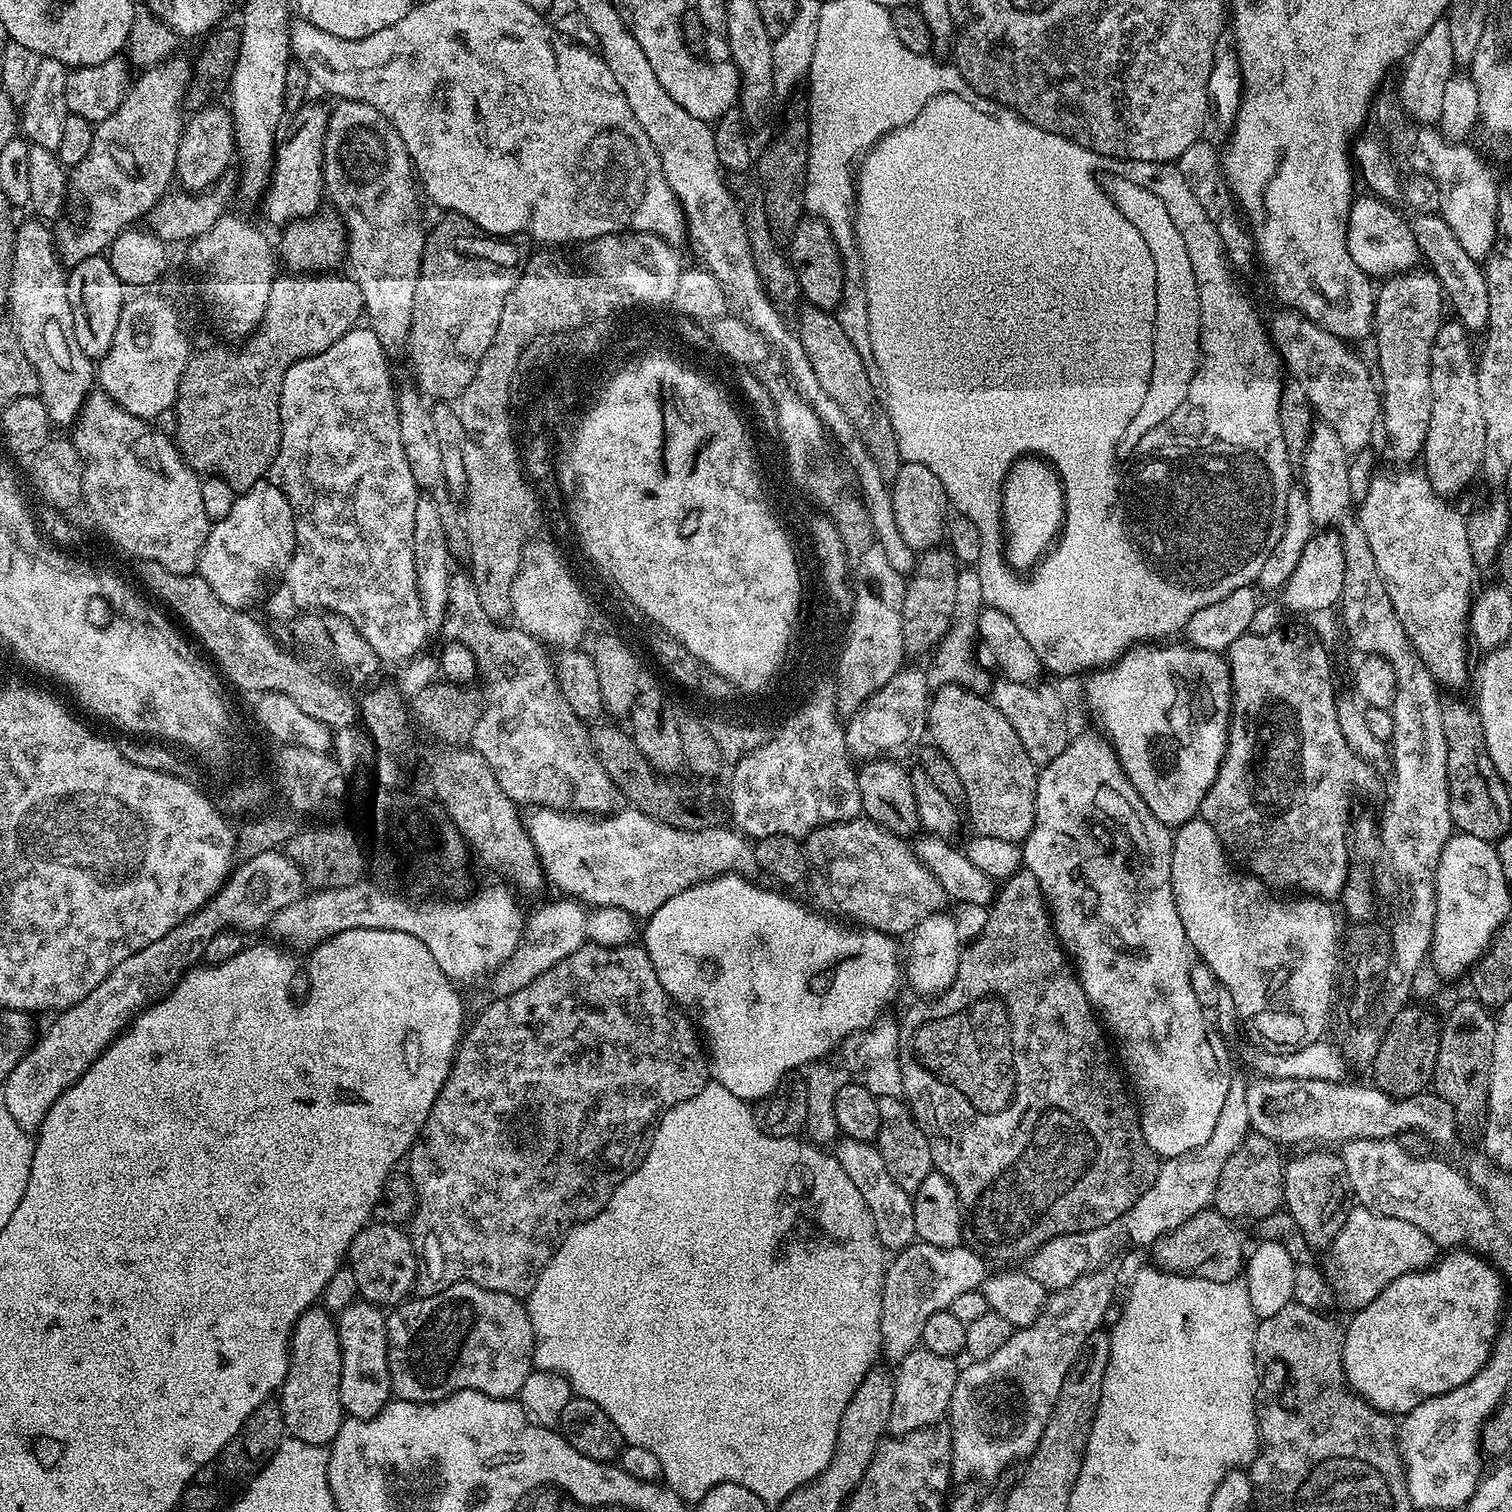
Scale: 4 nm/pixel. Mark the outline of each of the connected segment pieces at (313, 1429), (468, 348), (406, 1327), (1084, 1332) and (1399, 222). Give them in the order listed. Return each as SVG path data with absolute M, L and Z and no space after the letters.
M324 1306L308 1308L292 1331L288 1373L284 1385L278 1390L278 1403L284 1413L288 1436L297 1436L302 1442L311 1444L331 1445L346 1419L340 1401L341 1374L342 1350L333 1313Z
M444 214L441 217L424 237L424 256L420 260L420 276L416 280L406 343L409 344L417 389L425 397L453 401L459 399L474 378L484 351L489 349L488 340L495 338L496 331L505 319L505 315L496 312L496 308L500 308L504 293L513 293L516 268L512 264L514 251L507 239L483 232L465 216Z
M469 1280L462 1283L454 1283L446 1288L446 1294L440 1291L432 1296L416 1296L393 1307L387 1313L388 1330L388 1365L390 1366L390 1378L392 1395L402 1401L418 1401L419 1404L428 1404L440 1400L441 1389L425 1386L421 1379L410 1374L404 1350L416 1332L416 1328L422 1324L422 1320L428 1316L432 1308L436 1308L442 1300L458 1296L471 1297L479 1308L480 1319L477 1332L472 1333L468 1340L467 1348L461 1357L459 1367L452 1372L451 1379L443 1384L441 1389L447 1389L451 1395L455 1392L465 1392L472 1389L475 1392L493 1396L499 1400L509 1399L514 1390L519 1389L526 1378L534 1371L532 1355L536 1349L536 1335L532 1329L532 1319L528 1317L527 1307L522 1306L521 1301L510 1294L502 1294L494 1290L486 1290Z
M1108 1270L1089 1272L1068 1288L1053 1291L1047 1297L1044 1311L1037 1320L1025 1328L1015 1329L1010 1342L990 1354L990 1358L972 1360L960 1368L960 1377L956 1380L952 1401L946 1413L952 1434L952 1474L957 1481L968 1480L971 1476L992 1480L1002 1475L1015 1460L1028 1460L1046 1430L1047 1420L1051 1418L1067 1372L1090 1334L1102 1328L1115 1292L1116 1280Z
M1375 194L1367 195L1357 195L1353 199L1348 215L1350 258L1354 258L1360 269L1373 278L1399 276L1402 272L1412 271L1421 263L1422 251L1418 246L1418 238L1414 238L1409 217L1395 212L1389 201L1382 200Z

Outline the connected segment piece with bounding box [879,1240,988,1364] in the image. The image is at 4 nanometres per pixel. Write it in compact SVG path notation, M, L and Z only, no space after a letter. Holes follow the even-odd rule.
M919 1240L912 1243L912 1256L916 1256L912 1264L936 1264L936 1272L932 1272L932 1280L936 1280L936 1292L924 1292L928 1276L892 1276L889 1271L889 1275L884 1277L883 1286L888 1288L888 1292L882 1298L879 1332L881 1353L892 1360L891 1363L899 1363L906 1354L919 1347L924 1326L932 1314L951 1309L953 1300L958 1296L981 1287L988 1274L985 1257L964 1247L962 1244L951 1248L938 1247ZM900 1332L904 1336L900 1336Z

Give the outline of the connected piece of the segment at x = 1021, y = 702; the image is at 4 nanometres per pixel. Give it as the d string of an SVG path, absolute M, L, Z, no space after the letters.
M1000 678L992 686L993 704L1005 715L1021 739L1023 748L1040 768L1062 754L1070 739L1067 698L1061 696L1056 689L1042 685L1016 683Z

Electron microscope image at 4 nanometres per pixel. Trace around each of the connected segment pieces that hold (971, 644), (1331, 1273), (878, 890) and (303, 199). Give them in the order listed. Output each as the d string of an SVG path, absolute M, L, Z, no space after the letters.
M960 580L950 627L933 651L930 668L927 667L925 671L931 689L939 690L948 684L960 684L981 694L991 689L992 678L989 678L987 672L978 667L973 660L973 651L978 647L979 616L984 605L979 580Z
M1357 1205L1349 1210L1345 1225L1338 1231L1330 1247L1332 1261L1326 1267L1327 1283L1331 1291L1351 1310L1363 1310L1392 1282L1395 1278L1404 1277L1408 1273L1423 1272L1431 1268L1438 1258L1438 1247L1418 1226L1394 1217L1388 1217Z
M859 816L843 824L816 828L806 837L804 849L813 865L815 863L824 868L828 890L839 908L850 916L849 919L891 936L906 936L913 933L924 919L943 911L948 903L948 895L937 877L916 857L913 849L905 844L907 843L901 837L875 821Z
M312 104L304 108L300 116L304 121L292 132L292 137L284 145L277 147L274 152L274 165L271 171L271 184L263 193L264 216L272 224L287 226L293 220L311 218L321 211L320 199L325 199L324 190L324 135L328 126L329 109L320 104Z

